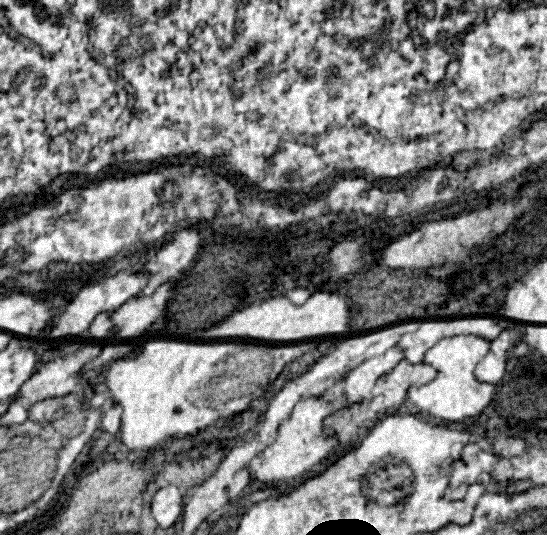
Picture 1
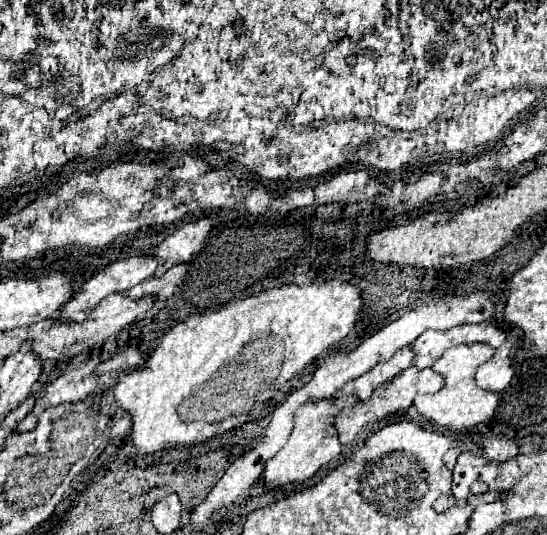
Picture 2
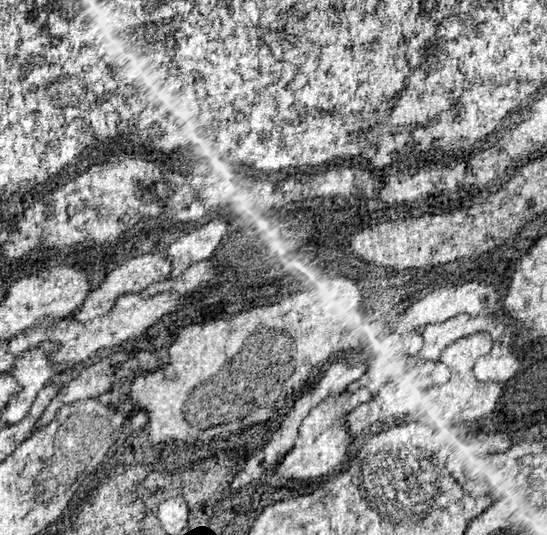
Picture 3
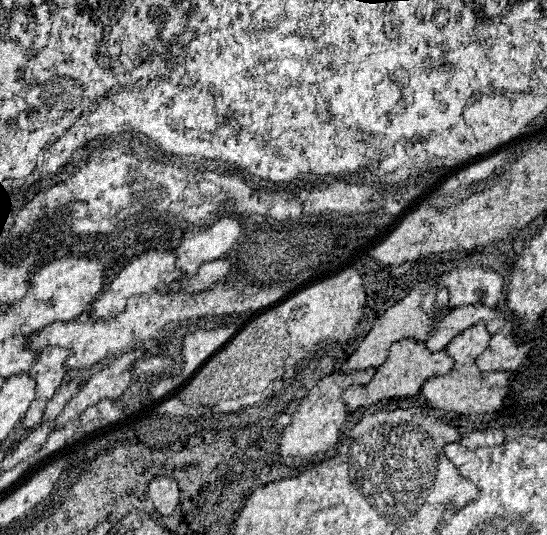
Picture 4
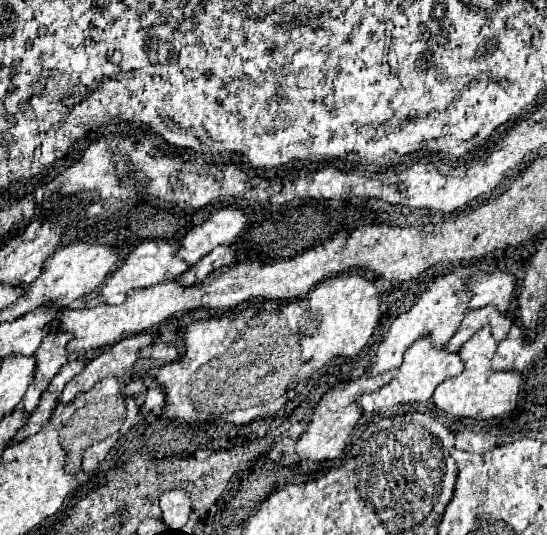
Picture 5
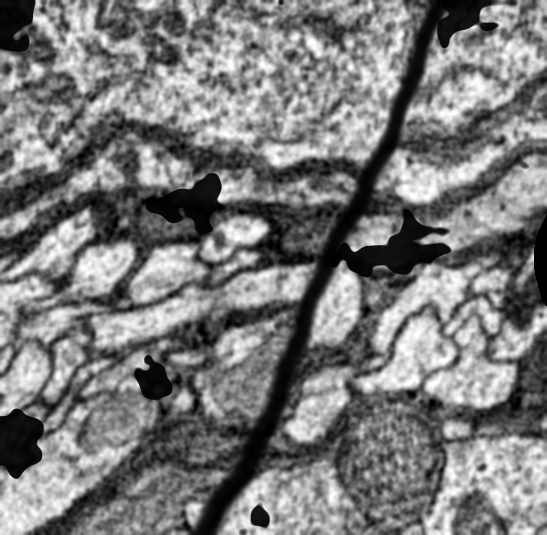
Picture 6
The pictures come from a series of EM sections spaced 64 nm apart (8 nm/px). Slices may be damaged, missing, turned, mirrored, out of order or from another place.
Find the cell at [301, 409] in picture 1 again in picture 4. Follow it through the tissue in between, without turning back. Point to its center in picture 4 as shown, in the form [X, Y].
[315, 427]

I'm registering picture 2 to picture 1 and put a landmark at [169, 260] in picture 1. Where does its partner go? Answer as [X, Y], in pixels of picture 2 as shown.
[170, 249]

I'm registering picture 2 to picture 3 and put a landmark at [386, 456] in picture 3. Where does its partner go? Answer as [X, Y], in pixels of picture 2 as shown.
[382, 451]

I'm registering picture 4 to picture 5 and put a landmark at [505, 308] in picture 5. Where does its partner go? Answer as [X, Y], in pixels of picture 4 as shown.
[500, 299]

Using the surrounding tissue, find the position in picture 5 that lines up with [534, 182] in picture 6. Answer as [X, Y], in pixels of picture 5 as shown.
[541, 186]

